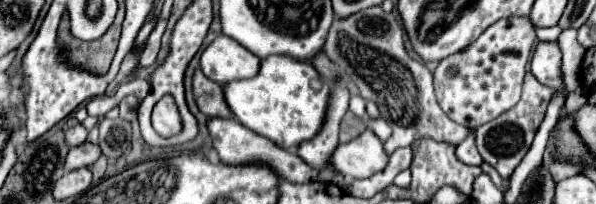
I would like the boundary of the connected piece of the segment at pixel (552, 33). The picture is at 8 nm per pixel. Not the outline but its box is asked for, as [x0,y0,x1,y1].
[534,27,560,41]

